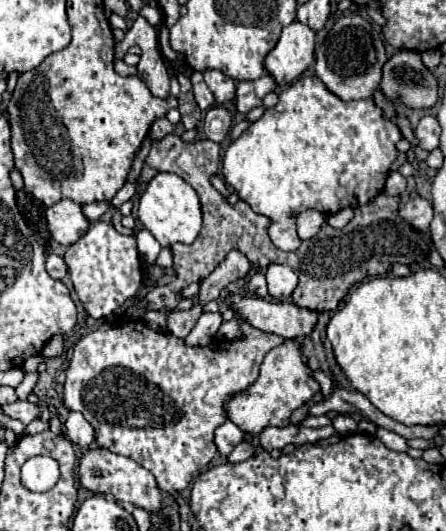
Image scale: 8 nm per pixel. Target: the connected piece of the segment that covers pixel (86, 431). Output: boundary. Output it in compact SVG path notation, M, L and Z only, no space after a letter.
M71 411L67 421L65 421L65 437L71 441L71 443L77 443L81 447L87 447L93 443L95 439L95 431L93 427L85 421L85 417L77 411Z

